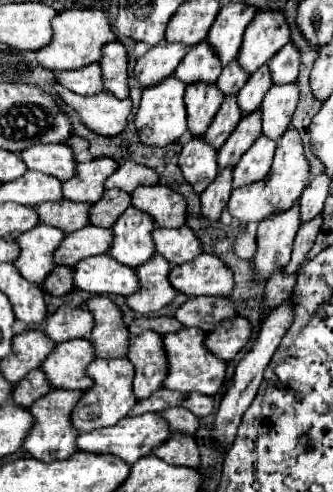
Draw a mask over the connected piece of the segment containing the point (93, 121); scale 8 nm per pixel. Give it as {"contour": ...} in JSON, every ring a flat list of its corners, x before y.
{"contour":[[59,84,55,86,55,92,67,106,71,106,81,116,81,122,95,134,117,136,127,124,127,116,131,112,129,98,119,100,113,94,107,94,105,90,95,96,83,98]]}

